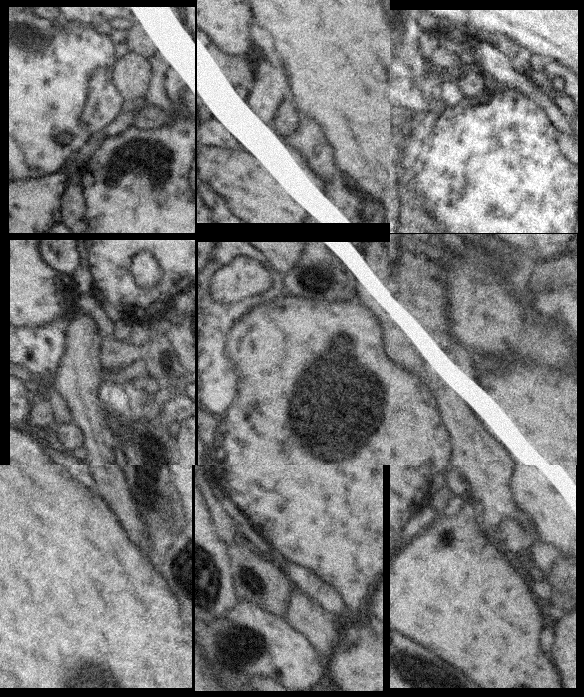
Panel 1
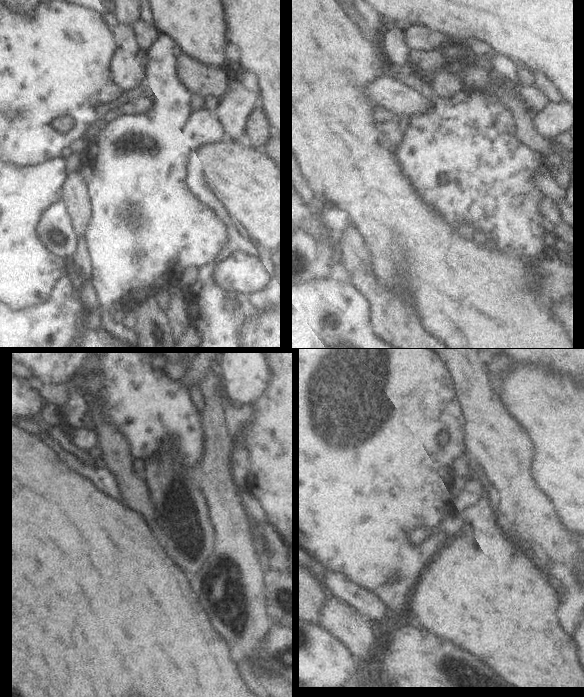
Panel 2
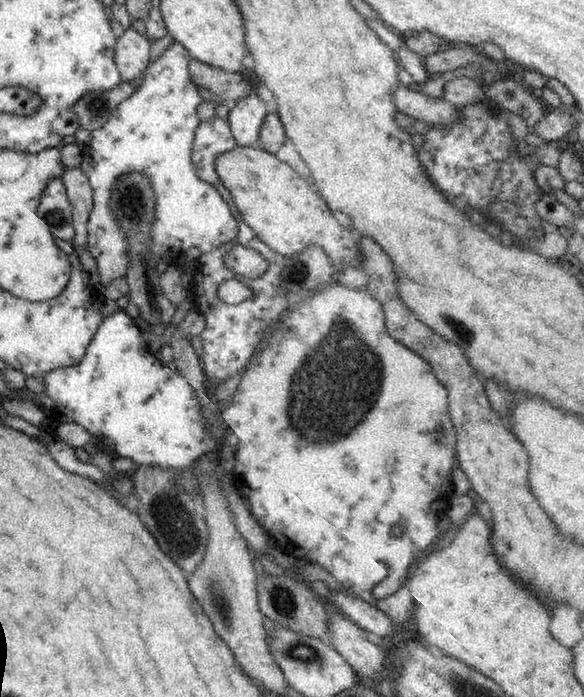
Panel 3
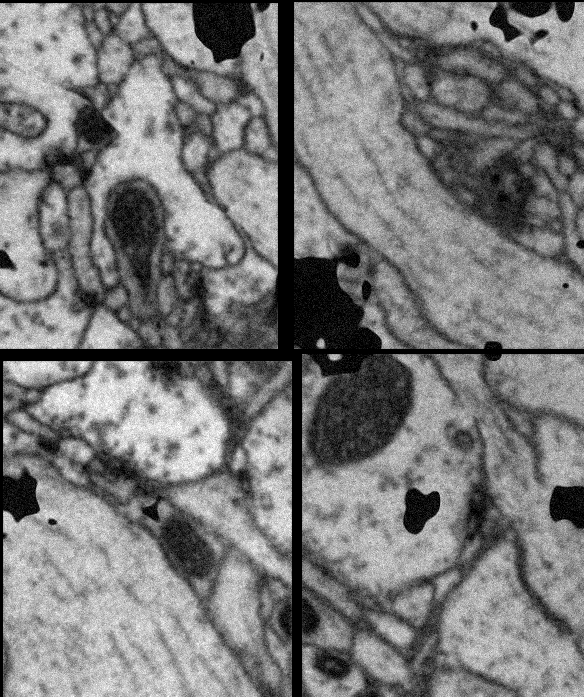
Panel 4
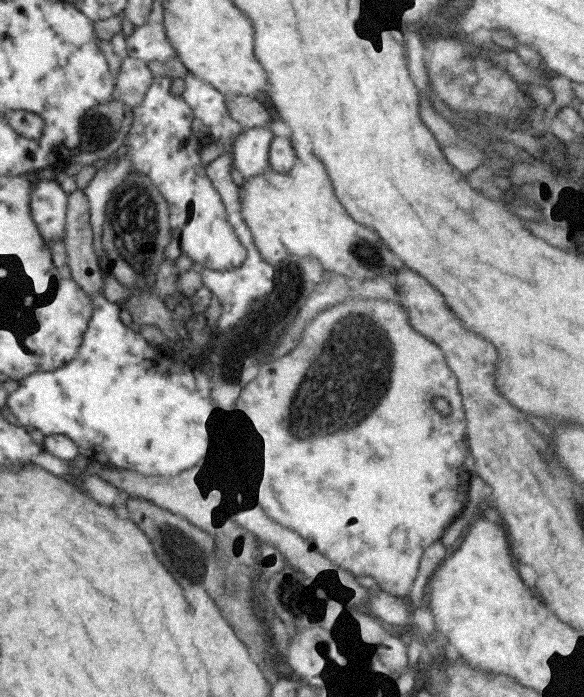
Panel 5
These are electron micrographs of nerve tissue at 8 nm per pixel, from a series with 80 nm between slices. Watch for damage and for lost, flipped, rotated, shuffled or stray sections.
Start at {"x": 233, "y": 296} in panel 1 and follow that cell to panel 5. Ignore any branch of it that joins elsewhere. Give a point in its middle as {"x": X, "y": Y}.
{"x": 160, "y": 145}

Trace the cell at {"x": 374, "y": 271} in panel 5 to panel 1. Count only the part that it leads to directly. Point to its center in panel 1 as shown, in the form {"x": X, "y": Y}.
{"x": 257, "y": 191}

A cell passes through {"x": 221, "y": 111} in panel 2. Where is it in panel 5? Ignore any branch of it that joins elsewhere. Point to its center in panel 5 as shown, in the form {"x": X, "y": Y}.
{"x": 251, "y": 147}

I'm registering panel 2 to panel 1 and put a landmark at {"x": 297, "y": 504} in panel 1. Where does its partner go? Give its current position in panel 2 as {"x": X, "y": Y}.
{"x": 325, "y": 502}

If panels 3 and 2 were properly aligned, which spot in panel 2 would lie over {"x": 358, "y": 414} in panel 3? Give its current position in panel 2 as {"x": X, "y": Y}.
{"x": 376, "y": 419}

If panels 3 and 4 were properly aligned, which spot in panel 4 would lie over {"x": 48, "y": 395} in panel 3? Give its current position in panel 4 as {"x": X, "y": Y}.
{"x": 55, "y": 409}

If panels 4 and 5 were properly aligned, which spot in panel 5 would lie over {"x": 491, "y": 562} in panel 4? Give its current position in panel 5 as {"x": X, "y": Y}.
{"x": 474, "y": 536}

